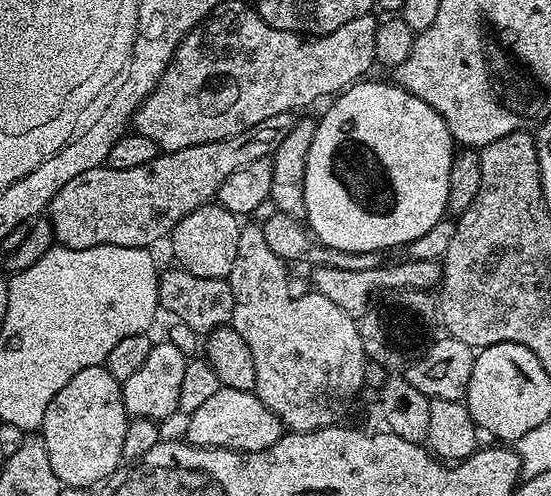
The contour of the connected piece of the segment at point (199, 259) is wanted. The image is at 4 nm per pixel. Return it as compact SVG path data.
M219 203L199 205L193 213L182 218L170 234L172 253L180 260L177 261L179 268L190 271L190 275L202 275L206 279L226 279L234 267L234 255L238 255L241 228L241 218L226 211Z

